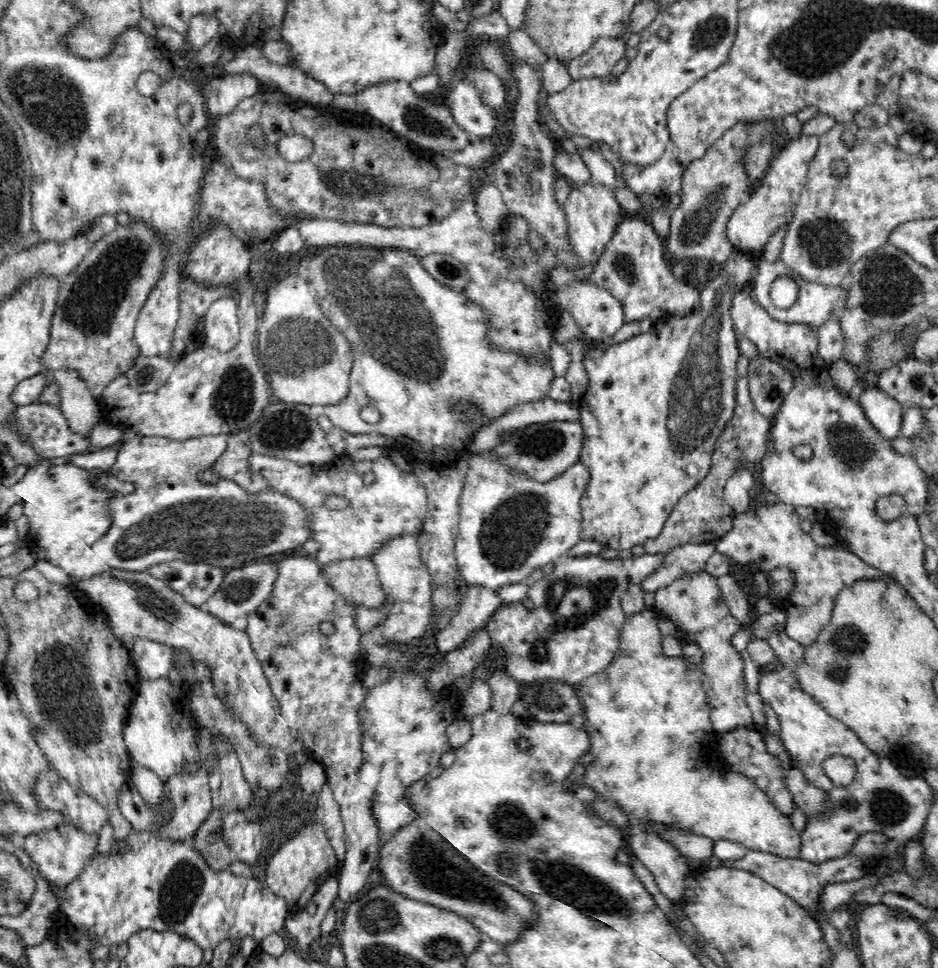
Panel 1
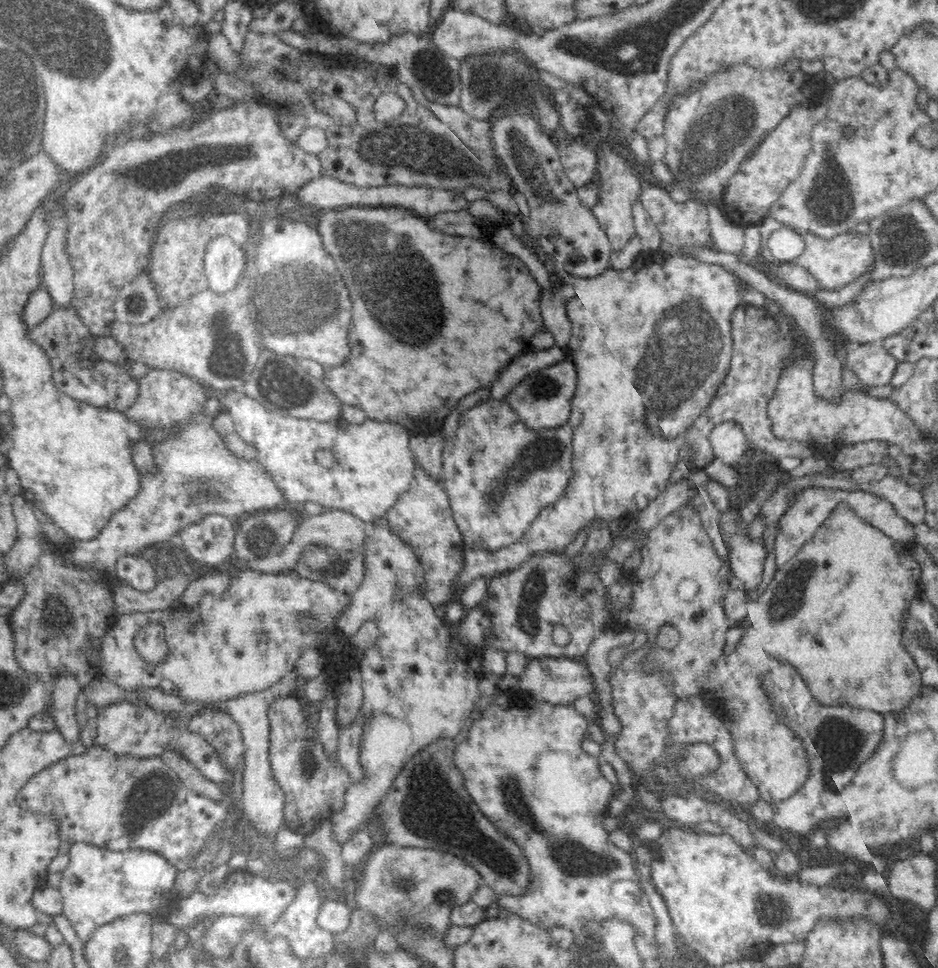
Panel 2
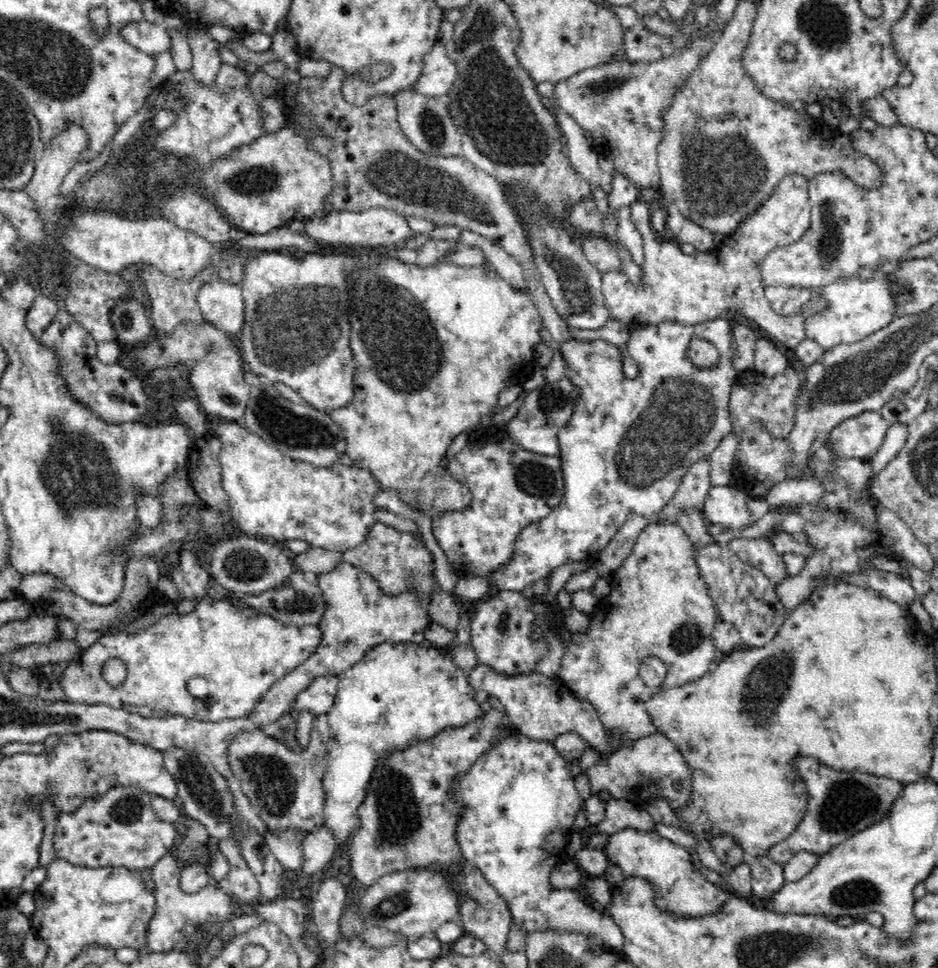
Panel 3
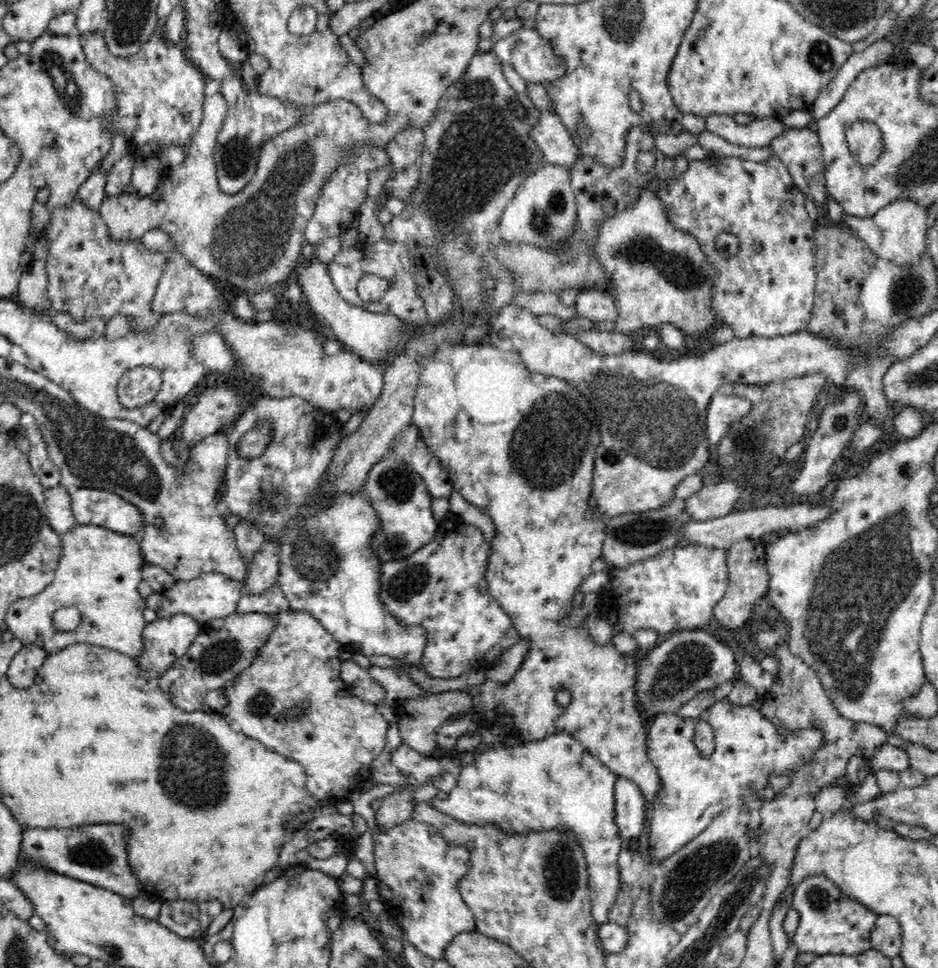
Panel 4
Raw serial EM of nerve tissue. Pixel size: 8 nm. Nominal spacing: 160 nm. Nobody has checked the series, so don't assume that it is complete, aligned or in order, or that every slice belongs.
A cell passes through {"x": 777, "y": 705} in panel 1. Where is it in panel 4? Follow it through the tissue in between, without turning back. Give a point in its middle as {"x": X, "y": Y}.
{"x": 96, "y": 854}

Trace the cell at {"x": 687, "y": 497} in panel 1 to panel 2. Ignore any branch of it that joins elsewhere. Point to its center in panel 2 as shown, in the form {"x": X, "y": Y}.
{"x": 760, "y": 353}

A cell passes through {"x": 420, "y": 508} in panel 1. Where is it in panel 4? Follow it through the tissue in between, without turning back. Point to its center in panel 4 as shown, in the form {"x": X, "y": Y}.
{"x": 677, "y": 591}

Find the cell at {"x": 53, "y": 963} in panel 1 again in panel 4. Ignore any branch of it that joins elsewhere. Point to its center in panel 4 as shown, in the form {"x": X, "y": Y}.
{"x": 926, "y": 890}

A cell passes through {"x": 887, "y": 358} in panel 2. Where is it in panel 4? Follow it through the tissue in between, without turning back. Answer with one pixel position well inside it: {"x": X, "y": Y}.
{"x": 101, "y": 509}

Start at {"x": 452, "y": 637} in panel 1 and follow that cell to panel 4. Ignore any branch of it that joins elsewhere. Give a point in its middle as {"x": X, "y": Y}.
{"x": 324, "y": 570}

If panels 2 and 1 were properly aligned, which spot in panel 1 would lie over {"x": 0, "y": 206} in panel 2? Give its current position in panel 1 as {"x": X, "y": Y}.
{"x": 9, "y": 297}

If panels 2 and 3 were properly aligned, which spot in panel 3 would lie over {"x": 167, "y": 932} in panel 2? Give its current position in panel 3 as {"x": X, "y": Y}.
{"x": 135, "y": 950}

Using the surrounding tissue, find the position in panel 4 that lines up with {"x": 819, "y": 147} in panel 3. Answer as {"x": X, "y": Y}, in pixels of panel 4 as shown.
{"x": 154, "y": 214}

